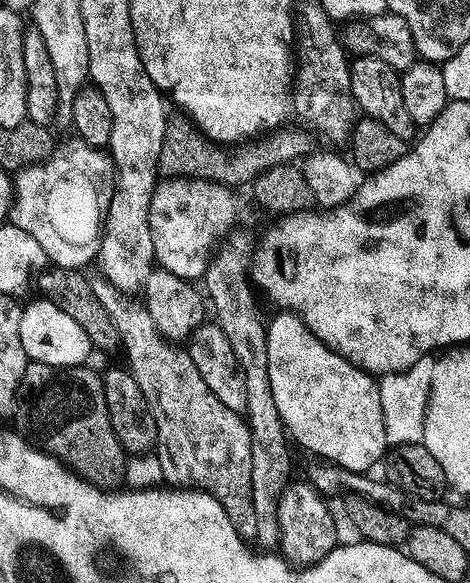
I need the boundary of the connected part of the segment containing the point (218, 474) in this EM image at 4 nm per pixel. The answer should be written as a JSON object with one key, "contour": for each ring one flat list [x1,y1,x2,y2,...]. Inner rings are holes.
{"contour":[[103,277,92,280,95,297,103,301,103,309,115,321,120,342,125,347,125,355,129,358,127,370,132,373,135,381,153,406,155,421,158,423,158,439,155,454,163,465,165,483,177,489,196,488,206,491,211,497,223,505,227,517,231,517,231,525,246,541,253,541,257,535,259,520,253,504,253,485,251,483,252,443,249,424,238,412,227,409,211,389,207,389,207,381,199,373,195,361,188,350,176,351,170,340,163,338,155,321,151,321,151,313,147,313,144,302,135,303,128,294,118,293]]}

